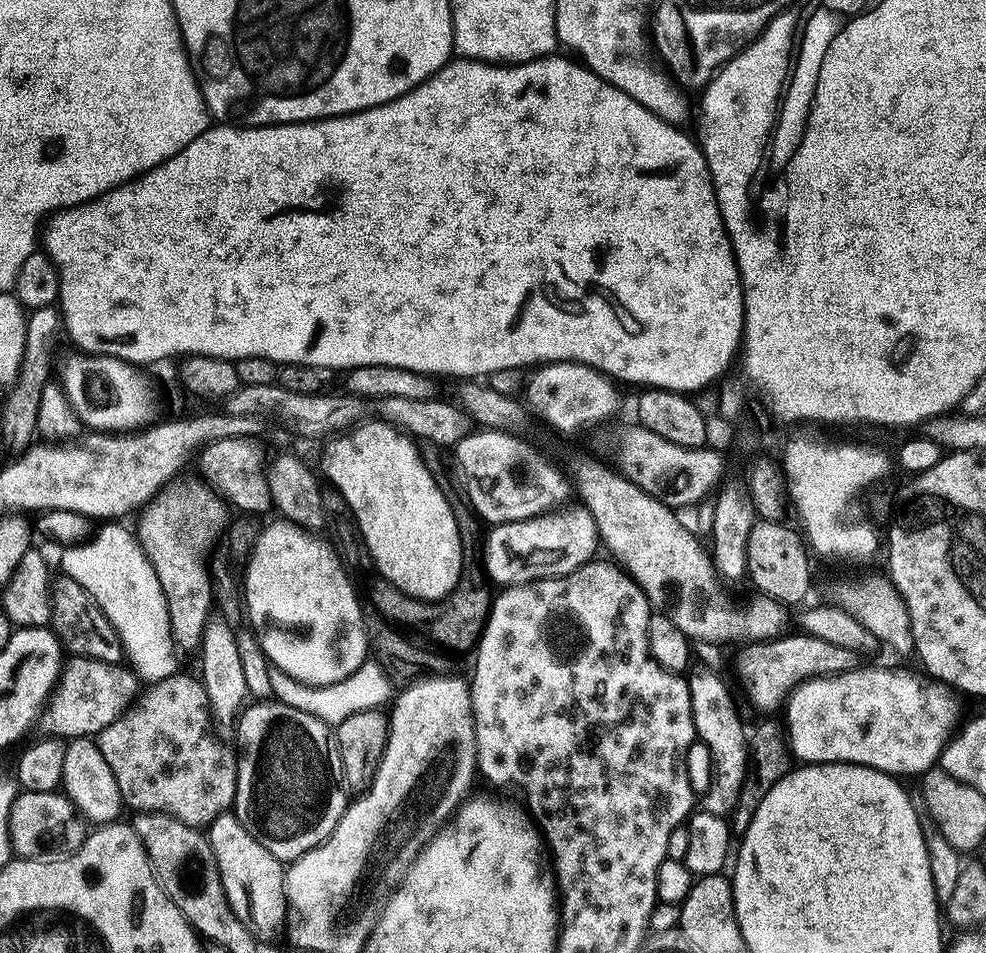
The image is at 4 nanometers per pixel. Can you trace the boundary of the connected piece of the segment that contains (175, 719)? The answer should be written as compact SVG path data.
M177 674L168 680L151 685L148 693L141 695L110 726L98 734L102 758L118 782L120 797L125 805L136 814L159 814L164 818L181 820L186 826L207 829L223 812L233 807L236 799L237 753L232 753L222 741L212 733L214 716L210 711L208 695L203 683L192 676Z

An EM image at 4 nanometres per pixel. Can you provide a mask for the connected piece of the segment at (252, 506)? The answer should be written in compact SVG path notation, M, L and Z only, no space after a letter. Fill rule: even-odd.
M251 436L228 437L224 441L208 445L198 453L200 470L206 476L204 478L228 502L232 502L233 509L241 508L244 511L241 513L244 514L256 514L252 512L264 512L273 507L268 479L265 476L264 448L260 443L259 439Z

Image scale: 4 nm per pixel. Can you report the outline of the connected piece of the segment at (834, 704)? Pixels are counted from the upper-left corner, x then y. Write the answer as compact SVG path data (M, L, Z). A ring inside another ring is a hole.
M857 666L851 672L804 681L786 701L786 726L795 759L804 764L861 764L897 778L927 772L954 735L957 693L943 682L920 676L896 668Z

